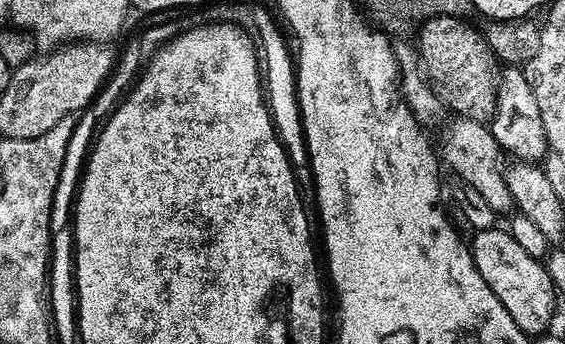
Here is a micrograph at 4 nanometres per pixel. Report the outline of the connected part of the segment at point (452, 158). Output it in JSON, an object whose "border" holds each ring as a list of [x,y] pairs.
{"border":[[[457,116],[451,117],[450,120],[450,123],[447,121],[441,127],[441,130],[443,130],[440,158],[444,163],[445,169],[447,166],[451,170],[449,173],[453,177],[462,178],[468,184],[472,184],[472,188],[476,188],[476,192],[480,192],[481,198],[494,211],[502,212],[502,210],[506,209],[506,211],[509,211],[514,206],[514,201],[508,192],[504,162],[498,159],[500,147],[492,136],[489,125]]]}

